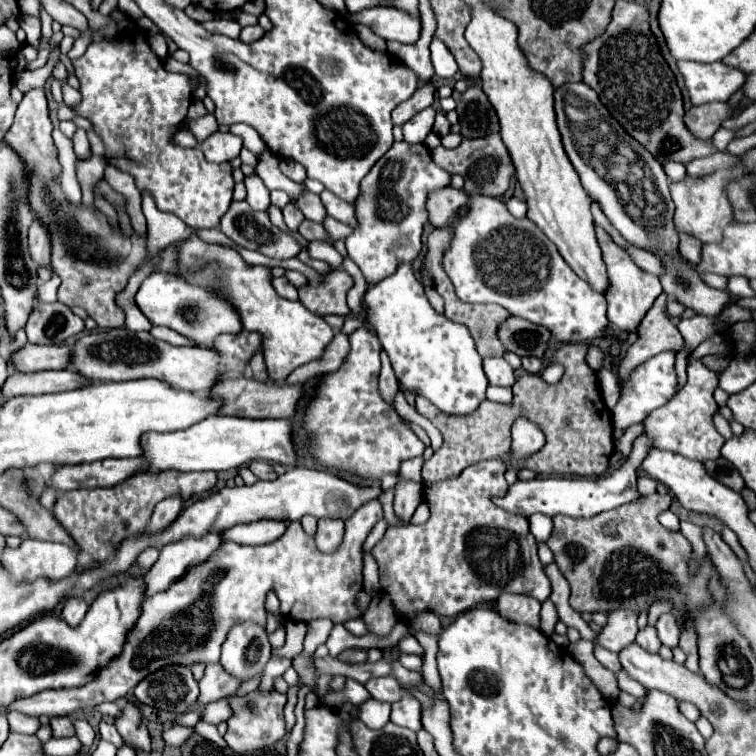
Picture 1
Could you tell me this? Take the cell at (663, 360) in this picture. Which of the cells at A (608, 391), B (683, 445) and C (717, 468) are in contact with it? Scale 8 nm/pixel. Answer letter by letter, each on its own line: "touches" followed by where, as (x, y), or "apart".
A: touches (619, 396)
B: touches (660, 406)
C: apart

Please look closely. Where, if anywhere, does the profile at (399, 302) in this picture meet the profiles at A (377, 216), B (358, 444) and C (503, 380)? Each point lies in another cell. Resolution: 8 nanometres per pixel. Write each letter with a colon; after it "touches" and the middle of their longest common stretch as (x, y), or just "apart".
A: touches (392, 274)
B: touches (378, 339)
C: touches (485, 373)

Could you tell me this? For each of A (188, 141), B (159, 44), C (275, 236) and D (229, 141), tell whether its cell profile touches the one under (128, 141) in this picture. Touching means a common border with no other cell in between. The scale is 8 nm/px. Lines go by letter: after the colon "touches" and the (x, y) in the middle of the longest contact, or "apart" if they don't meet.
A: touches (179, 145)
B: touches (152, 50)
C: touches (224, 214)
D: touches (211, 161)

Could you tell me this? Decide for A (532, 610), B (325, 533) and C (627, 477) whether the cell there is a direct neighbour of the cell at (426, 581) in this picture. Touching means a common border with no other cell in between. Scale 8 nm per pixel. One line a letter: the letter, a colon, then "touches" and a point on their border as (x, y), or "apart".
A: touches (518, 593)
B: apart
C: touches (502, 508)

